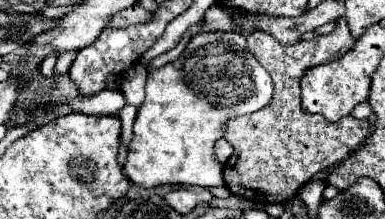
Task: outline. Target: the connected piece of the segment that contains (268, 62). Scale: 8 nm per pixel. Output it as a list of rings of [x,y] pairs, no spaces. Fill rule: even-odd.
[[[345,17],[329,35],[317,35],[313,41],[299,41],[297,45],[283,47],[271,35],[255,31],[247,37],[247,49],[267,69],[273,79],[273,99],[257,113],[243,115],[229,121],[225,141],[231,143],[233,155],[225,163],[225,187],[253,203],[285,203],[311,181],[321,169],[335,165],[349,157],[369,135],[369,121],[344,117],[339,123],[329,123],[325,117],[305,113],[301,109],[301,77],[311,65],[323,65],[345,55],[355,43]]]

